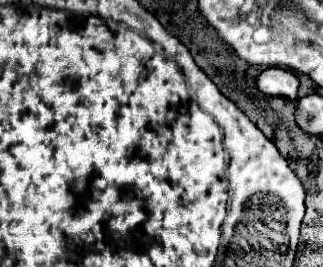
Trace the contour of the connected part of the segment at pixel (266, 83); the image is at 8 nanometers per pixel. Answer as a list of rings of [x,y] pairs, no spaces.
[[[266,68],[256,76],[256,88],[266,96],[282,96],[290,102],[298,98],[298,78],[284,68]]]

